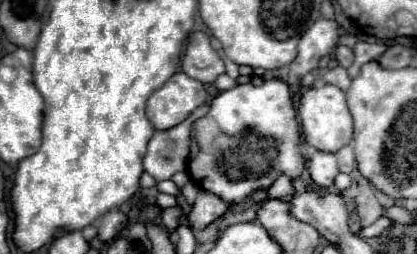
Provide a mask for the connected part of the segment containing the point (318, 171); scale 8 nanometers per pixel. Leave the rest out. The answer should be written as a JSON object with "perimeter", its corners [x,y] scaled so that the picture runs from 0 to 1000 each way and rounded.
{"perimeter":[[[763,591],[748,598],[739,622],[739,677],[767,740],[791,740],[806,685],[815,677],[806,646],[806,614],[787,598],[763,598]]]}

